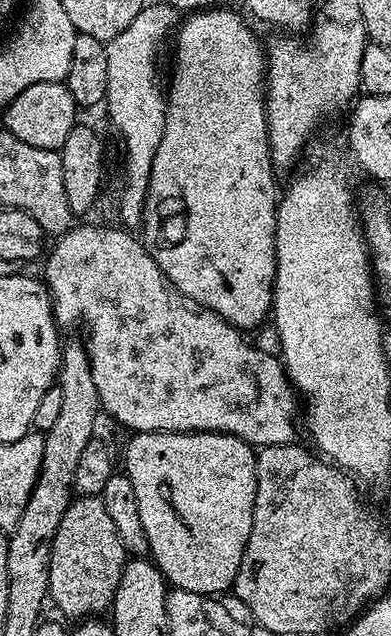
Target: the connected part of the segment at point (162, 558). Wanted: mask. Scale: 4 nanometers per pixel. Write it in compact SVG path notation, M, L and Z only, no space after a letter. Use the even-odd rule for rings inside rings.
M134 433L131 438L126 445L124 472L132 479L132 488L136 490L136 504L140 507L140 520L144 523L144 535L148 535L149 556L173 588L193 593L225 594L233 586L236 575L240 571L244 547L252 531L252 515L258 486L258 476L254 470L258 462L255 450L247 441L241 441L240 438L227 433Z

